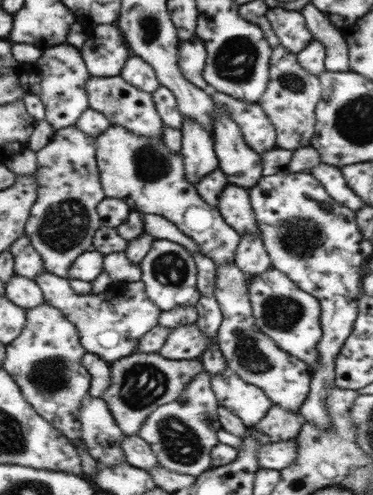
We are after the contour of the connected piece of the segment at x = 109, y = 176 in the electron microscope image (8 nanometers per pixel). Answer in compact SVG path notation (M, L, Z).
M112 125L96 140L97 168L106 197L127 201L131 211L138 210L145 214L163 216L169 222L173 222L183 234L192 238L196 242L198 250L209 257L216 265L234 262L234 254L240 241L240 234L225 222L218 211L218 207L211 206L201 198L195 185L185 178L182 156L167 147L162 137L147 138L135 135L127 131L125 127Z

